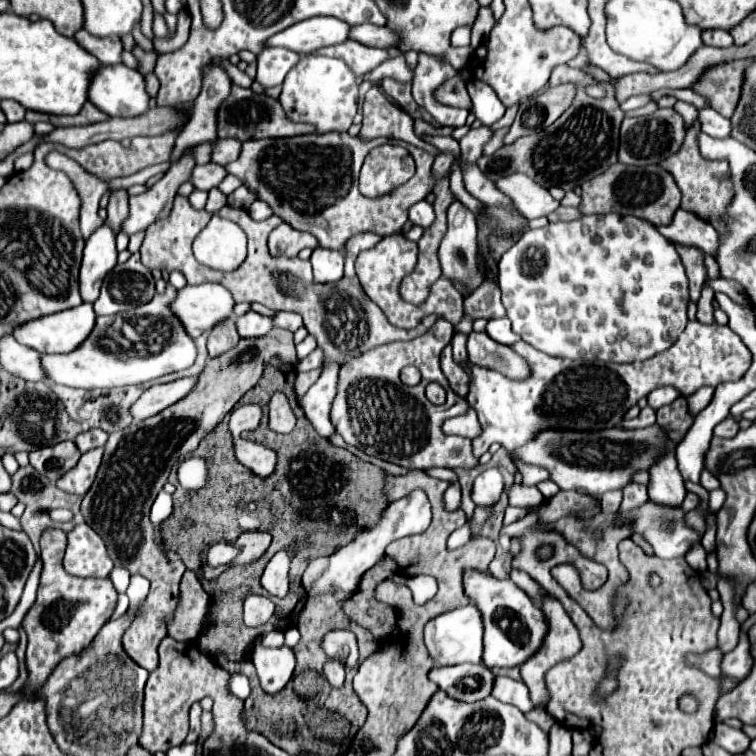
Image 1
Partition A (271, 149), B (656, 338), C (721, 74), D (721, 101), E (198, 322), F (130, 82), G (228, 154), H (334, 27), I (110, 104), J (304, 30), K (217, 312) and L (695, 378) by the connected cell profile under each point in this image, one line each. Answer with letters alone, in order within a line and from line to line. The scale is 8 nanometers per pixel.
A
B
C D
E K
F I
G
H J
L

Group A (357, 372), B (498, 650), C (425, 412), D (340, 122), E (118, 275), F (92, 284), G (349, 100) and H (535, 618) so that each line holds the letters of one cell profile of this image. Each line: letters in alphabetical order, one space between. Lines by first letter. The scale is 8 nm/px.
A C
B H
D G
E
F

